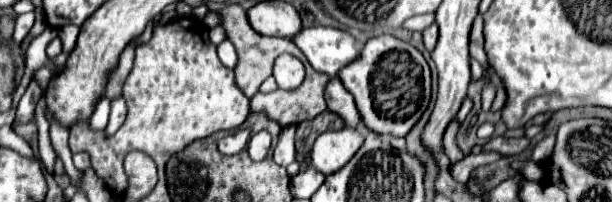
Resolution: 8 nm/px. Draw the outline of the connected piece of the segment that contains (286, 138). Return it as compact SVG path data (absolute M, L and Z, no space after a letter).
M295 125L284 127L281 131L278 143L273 152L273 159L280 166L287 167L296 161L295 133Z

